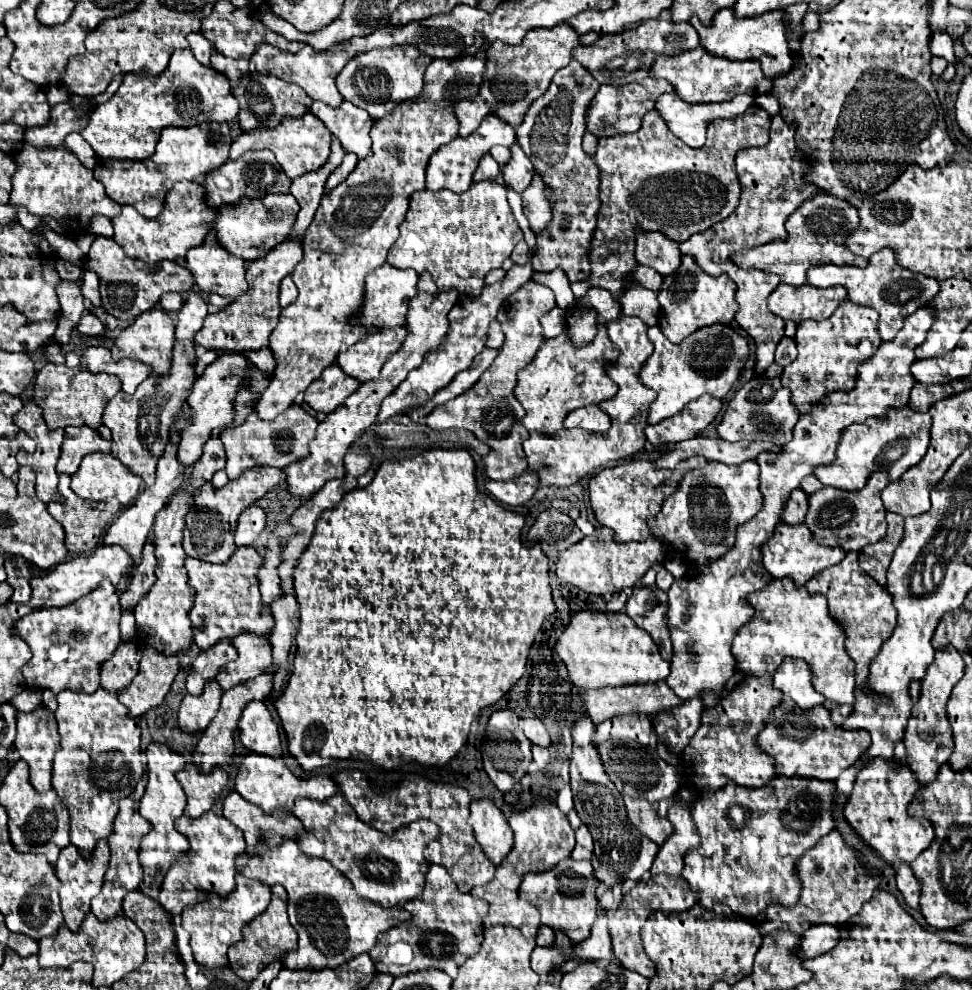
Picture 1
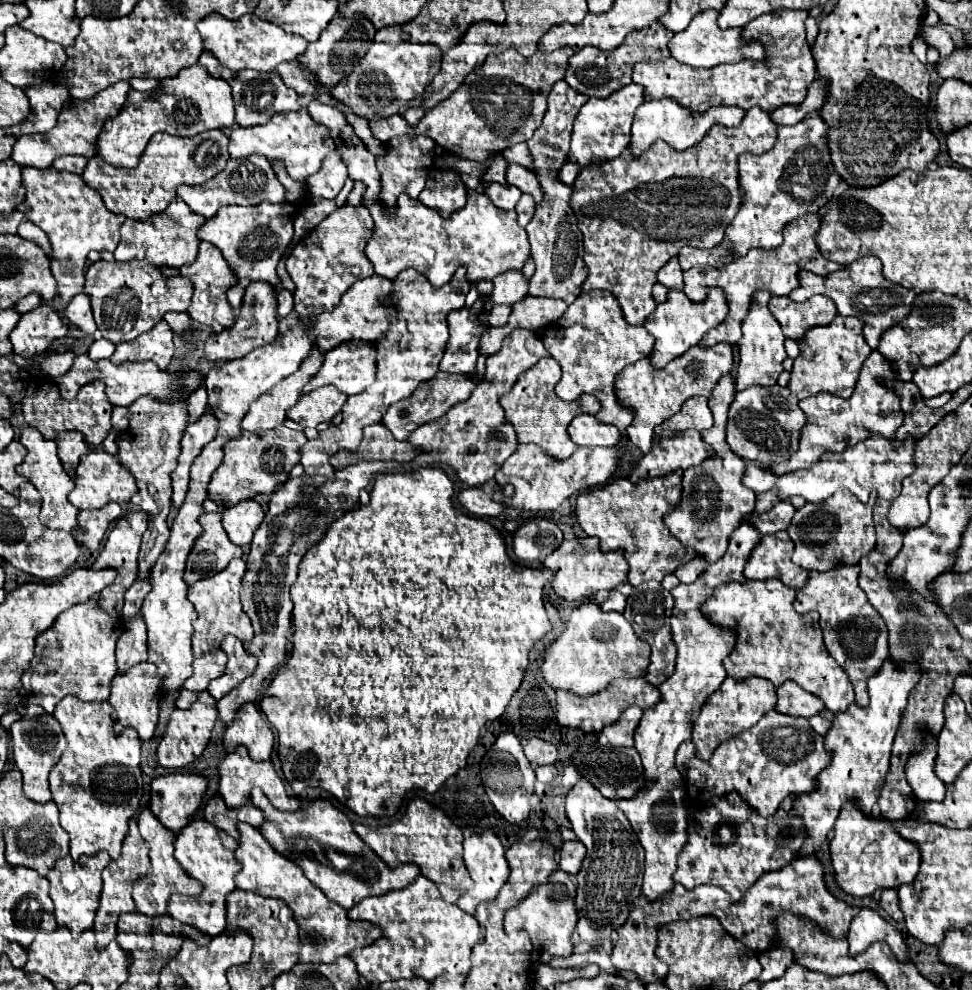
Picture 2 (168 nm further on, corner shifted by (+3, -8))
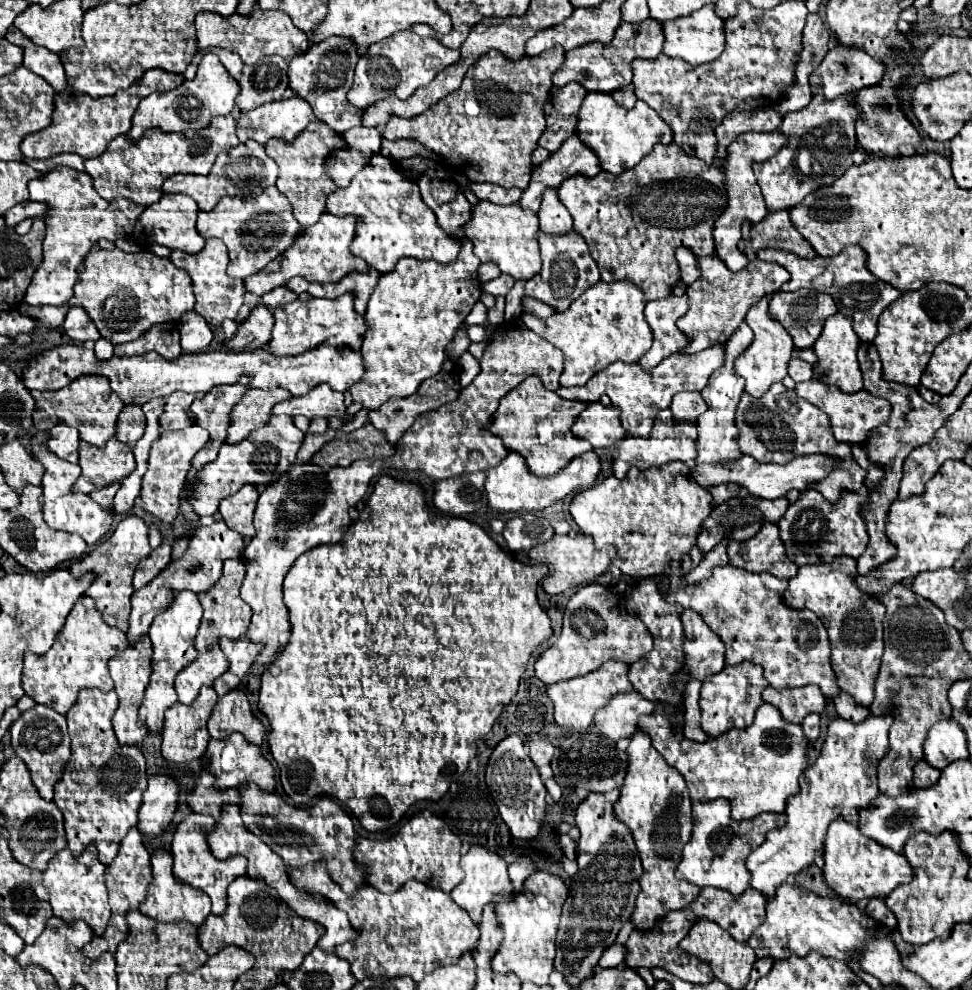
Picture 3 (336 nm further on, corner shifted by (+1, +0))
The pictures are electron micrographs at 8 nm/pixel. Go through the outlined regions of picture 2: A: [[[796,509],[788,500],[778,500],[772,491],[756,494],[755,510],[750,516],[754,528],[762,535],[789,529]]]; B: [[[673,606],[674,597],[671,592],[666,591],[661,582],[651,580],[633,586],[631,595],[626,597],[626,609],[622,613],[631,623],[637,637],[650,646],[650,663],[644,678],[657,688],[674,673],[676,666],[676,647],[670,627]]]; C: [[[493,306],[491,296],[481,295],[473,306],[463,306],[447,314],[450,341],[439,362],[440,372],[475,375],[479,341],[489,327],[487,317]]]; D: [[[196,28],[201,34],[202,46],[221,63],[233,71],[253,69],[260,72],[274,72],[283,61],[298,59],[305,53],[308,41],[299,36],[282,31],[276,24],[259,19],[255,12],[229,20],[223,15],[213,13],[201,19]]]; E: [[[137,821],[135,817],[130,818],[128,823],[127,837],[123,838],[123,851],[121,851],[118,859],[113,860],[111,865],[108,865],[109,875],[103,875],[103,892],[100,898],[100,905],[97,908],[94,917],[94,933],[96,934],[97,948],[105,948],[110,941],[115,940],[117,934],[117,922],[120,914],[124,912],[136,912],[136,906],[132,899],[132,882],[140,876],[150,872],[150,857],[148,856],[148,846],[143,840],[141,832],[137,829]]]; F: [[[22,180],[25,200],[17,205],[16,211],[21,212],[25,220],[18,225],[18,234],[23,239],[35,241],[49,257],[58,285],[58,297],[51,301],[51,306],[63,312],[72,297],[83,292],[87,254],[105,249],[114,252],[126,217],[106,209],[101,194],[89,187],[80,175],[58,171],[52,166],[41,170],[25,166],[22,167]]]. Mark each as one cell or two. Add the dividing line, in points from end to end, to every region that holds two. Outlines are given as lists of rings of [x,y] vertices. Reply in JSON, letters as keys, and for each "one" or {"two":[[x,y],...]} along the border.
{"A":{"two":[[778,500],[767,511],[751,515]]},"B":"one","C":"one","D":"one","E":"one","F":{"two":[[25,219],[33,222],[46,235],[50,248],[48,255]]}}

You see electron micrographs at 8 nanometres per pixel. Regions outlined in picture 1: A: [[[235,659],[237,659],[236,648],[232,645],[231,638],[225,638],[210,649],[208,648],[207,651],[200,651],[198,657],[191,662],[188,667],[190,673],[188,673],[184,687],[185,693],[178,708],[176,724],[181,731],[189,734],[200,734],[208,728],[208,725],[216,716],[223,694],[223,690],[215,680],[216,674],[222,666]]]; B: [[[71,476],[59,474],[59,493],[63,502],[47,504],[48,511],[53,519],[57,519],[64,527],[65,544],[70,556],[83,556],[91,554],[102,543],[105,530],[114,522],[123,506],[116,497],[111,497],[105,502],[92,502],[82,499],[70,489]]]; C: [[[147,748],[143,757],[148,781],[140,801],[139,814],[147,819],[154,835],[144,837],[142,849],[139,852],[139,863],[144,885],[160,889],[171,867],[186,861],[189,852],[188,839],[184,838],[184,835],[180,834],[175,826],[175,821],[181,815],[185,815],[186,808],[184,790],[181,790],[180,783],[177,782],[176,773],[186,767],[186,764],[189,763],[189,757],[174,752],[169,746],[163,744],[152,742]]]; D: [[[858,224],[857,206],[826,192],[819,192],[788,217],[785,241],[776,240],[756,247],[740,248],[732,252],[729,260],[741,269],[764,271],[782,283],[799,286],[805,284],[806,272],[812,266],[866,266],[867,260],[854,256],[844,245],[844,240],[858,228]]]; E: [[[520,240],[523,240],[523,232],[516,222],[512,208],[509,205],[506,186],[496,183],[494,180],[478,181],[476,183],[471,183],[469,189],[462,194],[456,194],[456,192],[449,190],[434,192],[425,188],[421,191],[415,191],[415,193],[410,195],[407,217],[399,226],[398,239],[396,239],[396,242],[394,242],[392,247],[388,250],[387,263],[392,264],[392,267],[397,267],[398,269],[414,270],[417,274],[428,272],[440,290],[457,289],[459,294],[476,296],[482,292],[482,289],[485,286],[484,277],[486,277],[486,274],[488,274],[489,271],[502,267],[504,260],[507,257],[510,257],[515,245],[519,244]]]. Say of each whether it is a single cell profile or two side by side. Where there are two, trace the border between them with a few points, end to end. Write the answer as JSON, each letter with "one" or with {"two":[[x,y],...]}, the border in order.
{"A":{"two":[[214,679],[210,678],[199,694],[185,693]]},"B":"one","C":"one","D":"one","E":"one"}

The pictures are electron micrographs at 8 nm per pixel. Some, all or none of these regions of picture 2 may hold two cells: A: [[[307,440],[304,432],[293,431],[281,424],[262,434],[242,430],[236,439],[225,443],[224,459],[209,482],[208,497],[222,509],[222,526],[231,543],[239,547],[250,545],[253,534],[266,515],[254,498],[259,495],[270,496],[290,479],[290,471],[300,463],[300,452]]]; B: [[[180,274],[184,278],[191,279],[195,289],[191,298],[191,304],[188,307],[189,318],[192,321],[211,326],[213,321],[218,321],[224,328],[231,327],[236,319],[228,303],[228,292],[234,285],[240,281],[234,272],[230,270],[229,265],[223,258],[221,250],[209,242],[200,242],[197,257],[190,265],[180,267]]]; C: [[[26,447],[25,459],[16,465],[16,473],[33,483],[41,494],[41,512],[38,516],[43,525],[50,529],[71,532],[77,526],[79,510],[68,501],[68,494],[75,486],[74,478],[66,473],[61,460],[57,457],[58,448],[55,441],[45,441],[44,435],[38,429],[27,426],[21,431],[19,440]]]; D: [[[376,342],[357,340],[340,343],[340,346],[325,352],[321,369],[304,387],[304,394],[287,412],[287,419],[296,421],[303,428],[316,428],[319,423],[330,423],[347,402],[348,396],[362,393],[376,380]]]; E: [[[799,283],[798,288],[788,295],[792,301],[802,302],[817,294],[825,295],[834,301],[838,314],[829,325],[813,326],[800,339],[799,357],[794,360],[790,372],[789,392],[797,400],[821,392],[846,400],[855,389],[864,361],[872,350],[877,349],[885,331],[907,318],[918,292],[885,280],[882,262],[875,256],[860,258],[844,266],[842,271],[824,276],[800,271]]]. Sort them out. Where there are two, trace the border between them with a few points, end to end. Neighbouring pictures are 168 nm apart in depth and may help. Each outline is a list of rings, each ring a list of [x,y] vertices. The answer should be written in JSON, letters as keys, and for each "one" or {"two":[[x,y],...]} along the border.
{"A":{"two":[[253,499],[247,498],[222,509]]},"B":"one","C":"one","D":{"two":[[304,394],[318,386],[333,384],[347,396]]},"E":{"two":[[837,314],[850,317],[856,316],[864,323],[862,335],[871,350]]}}

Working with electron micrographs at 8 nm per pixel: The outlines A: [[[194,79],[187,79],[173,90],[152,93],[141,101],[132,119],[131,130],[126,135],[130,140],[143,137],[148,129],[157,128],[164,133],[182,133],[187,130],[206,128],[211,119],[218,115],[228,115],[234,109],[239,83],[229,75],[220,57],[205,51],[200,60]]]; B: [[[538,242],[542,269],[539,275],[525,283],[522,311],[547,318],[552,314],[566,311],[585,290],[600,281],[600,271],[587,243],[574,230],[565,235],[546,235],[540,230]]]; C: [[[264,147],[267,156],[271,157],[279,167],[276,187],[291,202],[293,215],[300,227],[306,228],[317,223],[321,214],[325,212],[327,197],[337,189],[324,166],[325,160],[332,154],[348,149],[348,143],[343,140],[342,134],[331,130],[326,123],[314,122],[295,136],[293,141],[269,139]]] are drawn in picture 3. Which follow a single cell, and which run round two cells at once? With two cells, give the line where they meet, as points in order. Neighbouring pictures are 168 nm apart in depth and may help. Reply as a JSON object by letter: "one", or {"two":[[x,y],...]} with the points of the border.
{"A":"one","B":{"two":[[524,298],[536,298],[544,302],[554,313]]},"C":"one"}

